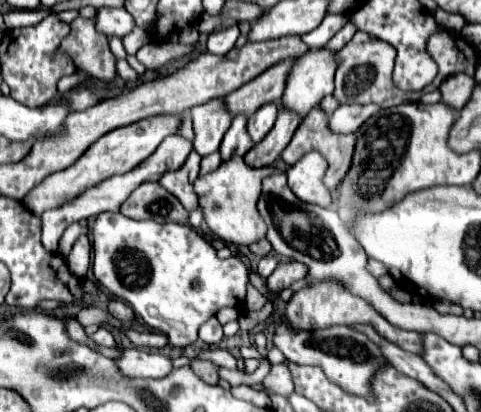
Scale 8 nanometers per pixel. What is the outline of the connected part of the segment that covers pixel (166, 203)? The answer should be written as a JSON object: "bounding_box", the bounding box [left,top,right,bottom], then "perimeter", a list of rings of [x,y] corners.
{"bounding_box":[120,182,188,224],"perimeter":[[[148,182],[136,188],[122,204],[120,212],[134,220],[154,220],[160,224],[178,222],[188,224],[188,212],[180,200],[168,194],[158,182]]]}

